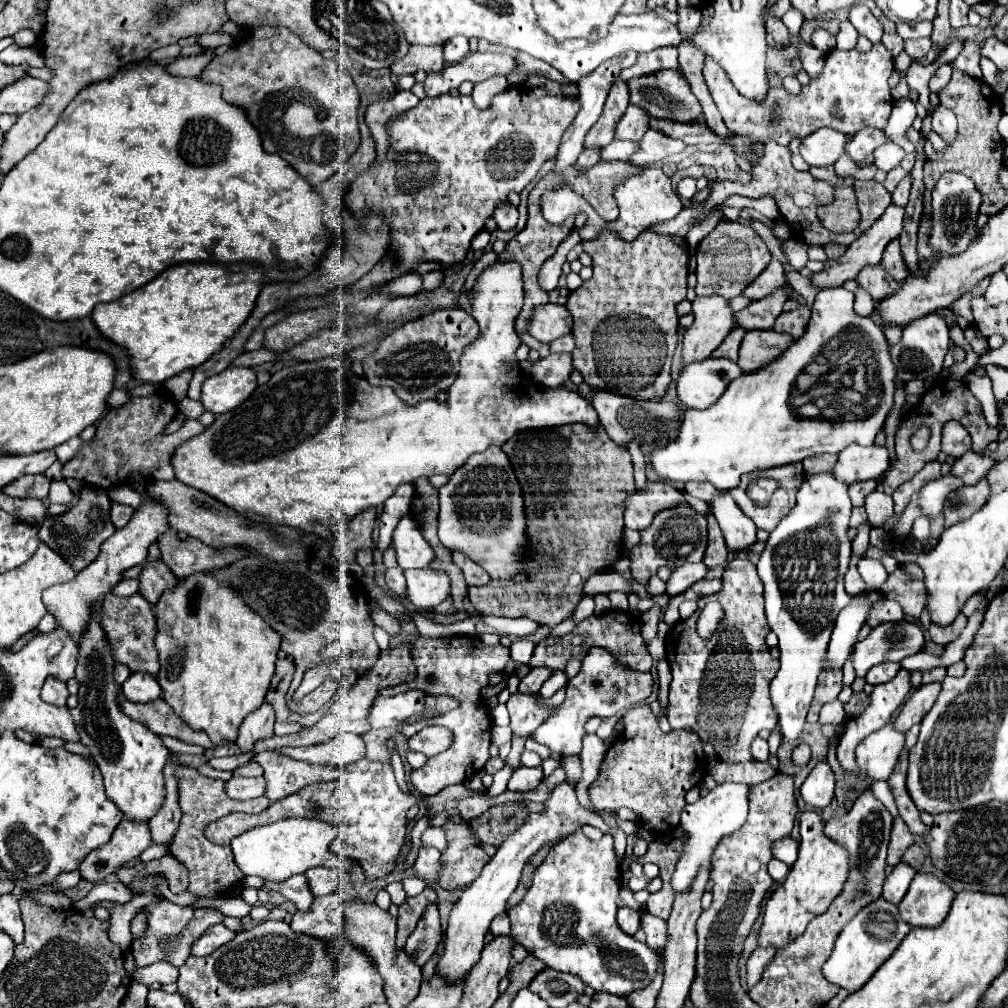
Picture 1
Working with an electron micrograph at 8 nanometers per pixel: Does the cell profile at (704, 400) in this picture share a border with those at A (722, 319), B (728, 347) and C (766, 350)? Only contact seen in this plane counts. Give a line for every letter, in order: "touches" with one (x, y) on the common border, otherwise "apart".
A: touches (696, 360)
B: touches (724, 357)
C: touches (739, 367)

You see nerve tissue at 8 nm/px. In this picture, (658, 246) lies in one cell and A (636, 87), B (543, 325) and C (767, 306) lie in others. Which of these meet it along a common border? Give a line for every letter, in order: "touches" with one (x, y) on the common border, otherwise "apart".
A: apart
B: touches (571, 317)
C: apart

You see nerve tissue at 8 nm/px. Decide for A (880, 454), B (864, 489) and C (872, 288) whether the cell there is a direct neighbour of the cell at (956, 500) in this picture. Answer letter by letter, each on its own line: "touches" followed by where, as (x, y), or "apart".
A: apart
B: apart
C: apart

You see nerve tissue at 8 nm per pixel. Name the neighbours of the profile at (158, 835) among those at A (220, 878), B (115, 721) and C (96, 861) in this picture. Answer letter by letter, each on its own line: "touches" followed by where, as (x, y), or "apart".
A: touches (178, 804)
B: touches (164, 789)
C: touches (149, 834)

